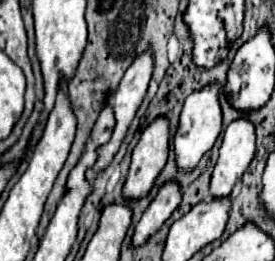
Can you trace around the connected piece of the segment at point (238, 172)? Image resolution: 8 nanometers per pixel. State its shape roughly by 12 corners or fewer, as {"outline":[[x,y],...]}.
{"outline":[[239,118],[225,130],[211,198],[231,196],[255,156],[255,128]]}

